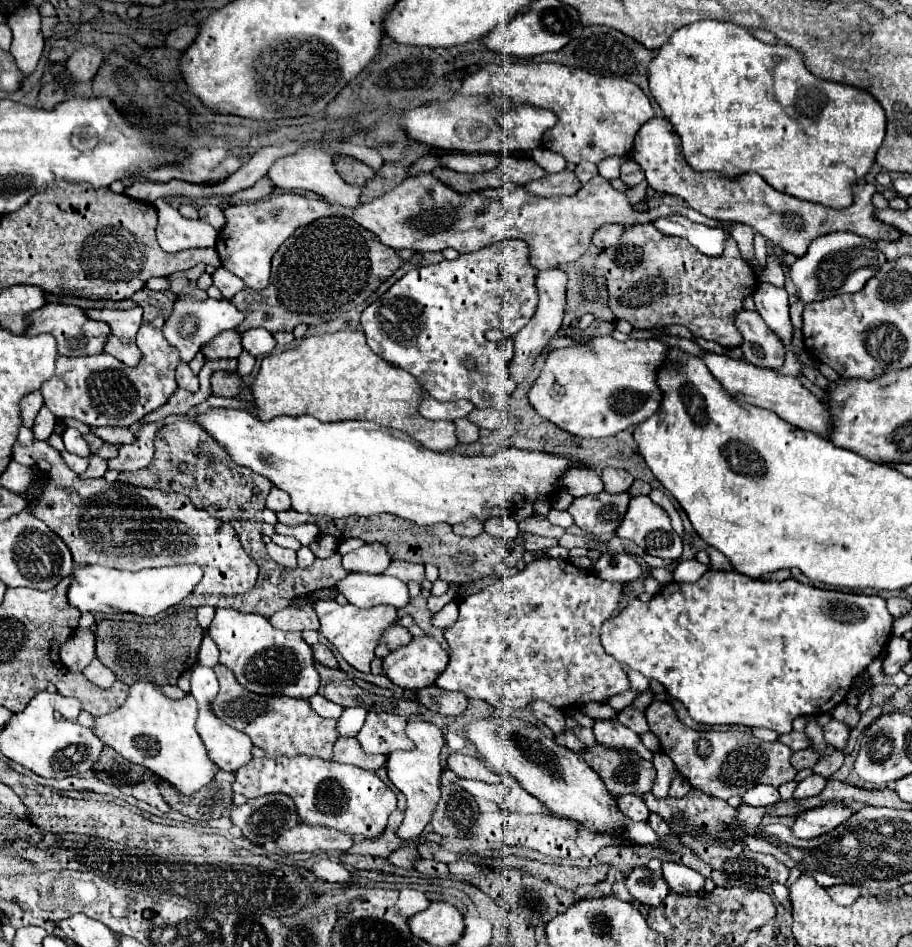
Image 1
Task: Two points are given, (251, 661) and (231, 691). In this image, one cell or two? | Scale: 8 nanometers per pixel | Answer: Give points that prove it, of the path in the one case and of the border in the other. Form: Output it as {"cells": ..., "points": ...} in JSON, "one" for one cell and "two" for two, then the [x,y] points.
{"cells":"two","points":[[218,663],[229,668],[234,674],[234,679],[237,679],[237,682],[242,687],[247,688],[249,692],[268,697],[288,696],[293,698]]}

